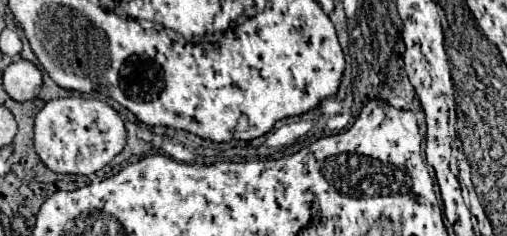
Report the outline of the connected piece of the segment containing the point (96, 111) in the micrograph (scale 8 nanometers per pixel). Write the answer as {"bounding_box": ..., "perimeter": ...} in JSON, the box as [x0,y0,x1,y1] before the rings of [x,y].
{"bounding_box":[35,97,127,175],"perimeter":[[[61,97],[45,103],[35,117],[35,151],[55,173],[91,175],[123,151],[127,129],[119,113],[101,99]]]}

